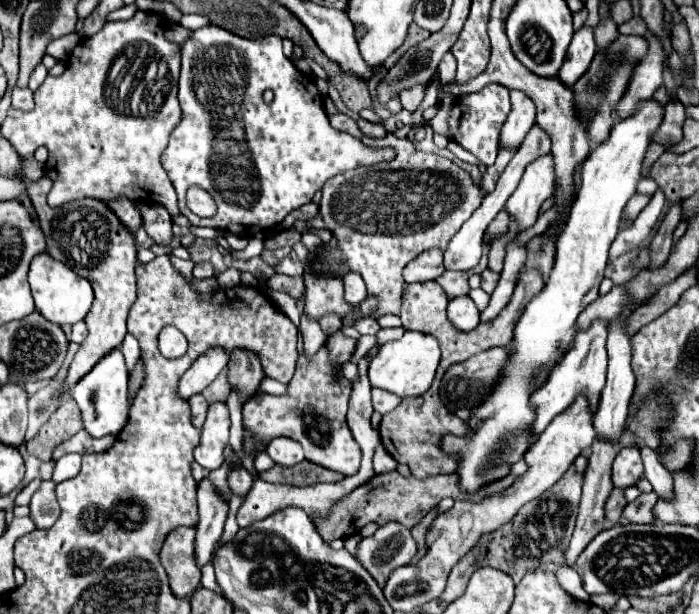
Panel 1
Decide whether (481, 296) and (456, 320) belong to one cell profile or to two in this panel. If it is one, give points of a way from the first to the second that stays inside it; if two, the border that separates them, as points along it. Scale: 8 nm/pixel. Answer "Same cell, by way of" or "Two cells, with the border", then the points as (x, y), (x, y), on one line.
Two cells, with the border (469, 295), (471, 297), (471, 300), (473, 300), (473, 302), (475, 302), (475, 304), (477, 305), (477, 308), (480, 310), (480, 312)

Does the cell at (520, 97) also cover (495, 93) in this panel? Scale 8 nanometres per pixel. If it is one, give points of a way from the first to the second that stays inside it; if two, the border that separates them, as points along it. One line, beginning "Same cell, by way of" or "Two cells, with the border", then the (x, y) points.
Two cells, with the border (500, 143), (500, 129), (503, 127), (505, 120), (508, 118), (511, 109), (510, 91)

